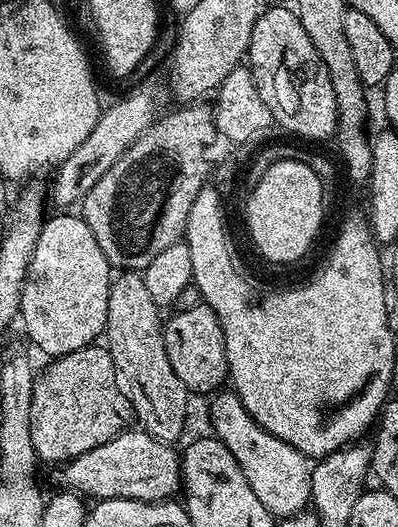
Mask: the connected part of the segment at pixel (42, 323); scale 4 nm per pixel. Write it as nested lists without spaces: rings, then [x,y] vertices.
[[[51,215],[43,223],[36,250],[32,250],[32,262],[26,271],[26,281],[22,287],[22,306],[20,324],[26,327],[26,336],[46,355],[46,358],[57,358],[72,354],[95,343],[106,331],[108,318],[108,294],[112,279],[112,265],[104,258],[100,242],[92,238],[92,230],[82,221],[81,215]]]

